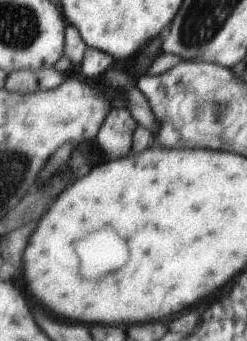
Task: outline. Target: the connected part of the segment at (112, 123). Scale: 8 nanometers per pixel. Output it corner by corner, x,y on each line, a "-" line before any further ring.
111,112
100,129
100,137
95,140
96,144
112,159
130,155
130,151
134,149
132,131
135,129
135,123
133,112

